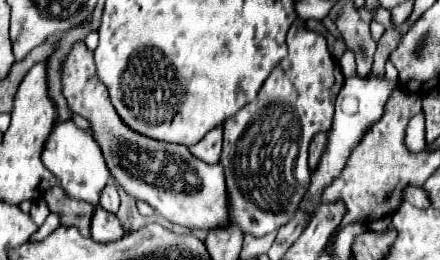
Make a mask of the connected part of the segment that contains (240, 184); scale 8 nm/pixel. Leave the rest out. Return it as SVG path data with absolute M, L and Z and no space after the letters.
M297 19L293 23L287 33L287 47L289 55L267 77L257 93L257 99L253 99L247 107L237 111L223 123L225 133L221 165L225 167L225 181L229 191L229 215L243 229L243 233L251 233L255 237L277 231L297 213L297 203L301 203L301 195L305 195L305 187L309 187L309 143L315 133L329 131L333 123L335 97L345 81L339 63L327 49L325 37L309 31L305 27L305 21Z

